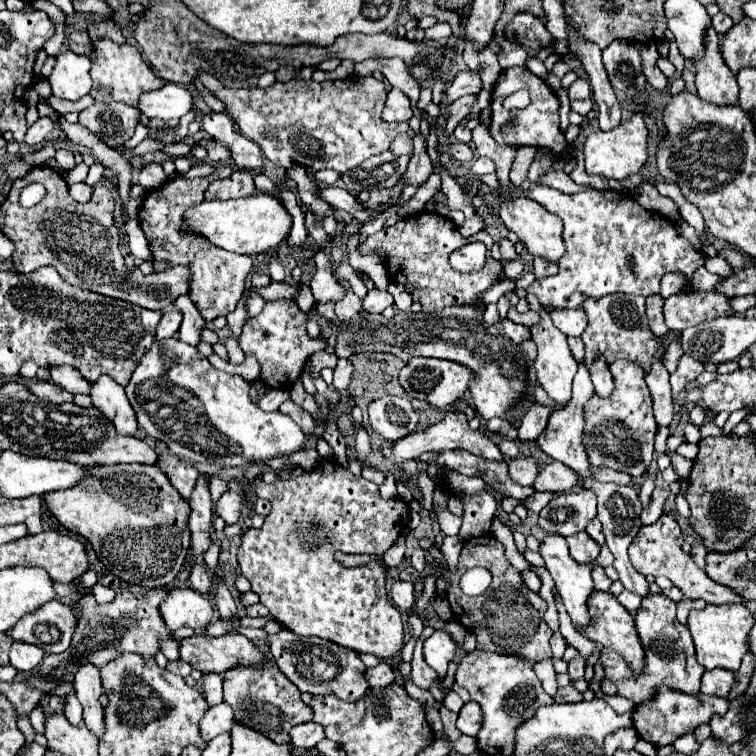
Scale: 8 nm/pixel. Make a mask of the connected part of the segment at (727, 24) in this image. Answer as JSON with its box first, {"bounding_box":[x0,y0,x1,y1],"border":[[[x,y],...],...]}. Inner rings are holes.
{"bounding_box":[713,12,733,34],"border":[[[719,12],[717,16],[713,16],[713,28],[715,28],[719,34],[725,34],[731,26],[733,26],[733,20],[731,20],[729,16],[725,16],[723,12]]]}

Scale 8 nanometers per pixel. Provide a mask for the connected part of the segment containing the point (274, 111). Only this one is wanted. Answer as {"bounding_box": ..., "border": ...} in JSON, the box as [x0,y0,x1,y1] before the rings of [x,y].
{"bounding_box":[201,72,407,174],"border":[[[201,72],[203,86],[219,98],[227,114],[235,120],[241,134],[259,144],[267,160],[281,168],[291,162],[303,164],[311,170],[333,168],[341,174],[357,168],[363,160],[389,150],[397,134],[407,132],[407,124],[389,124],[381,120],[385,104],[385,86],[373,76],[351,76],[351,80],[315,82],[291,80],[287,84],[275,82],[269,88],[225,88],[217,76]]]}

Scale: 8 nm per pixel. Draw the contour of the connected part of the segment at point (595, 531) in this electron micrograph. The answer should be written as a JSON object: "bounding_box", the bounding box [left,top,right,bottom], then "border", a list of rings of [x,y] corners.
{"bounding_box":[587,518,605,544],"border":[[[593,518],[589,524],[587,524],[587,534],[597,542],[597,544],[605,544],[605,536],[603,536],[603,526],[601,526],[601,522],[597,520],[597,518]]]}

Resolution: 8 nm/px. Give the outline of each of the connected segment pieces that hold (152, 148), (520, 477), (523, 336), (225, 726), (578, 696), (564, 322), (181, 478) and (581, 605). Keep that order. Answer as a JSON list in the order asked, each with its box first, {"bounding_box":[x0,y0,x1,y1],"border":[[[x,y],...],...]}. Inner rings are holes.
[{"bounding_box":[131,136,167,156],"border":[[[147,136],[142,142],[140,142],[132,151],[131,156],[142,156],[148,152],[162,151],[167,144],[158,139],[153,139]]]},{"bounding_box":[509,458,539,486],"border":[[[515,458],[509,462],[511,478],[523,486],[533,486],[537,472],[539,472],[539,464],[535,458]]]},{"bounding_box":[503,320,531,344],"border":[[[503,320],[503,332],[505,336],[509,336],[515,344],[523,344],[525,340],[531,340],[531,332],[527,326],[521,326],[521,324],[513,324],[511,320]]]},{"bounding_box":[199,702,233,740],"border":[[[225,702],[211,706],[199,726],[203,740],[213,740],[221,732],[229,732],[233,726],[233,708],[229,708]]]},{"bounding_box":[555,686,583,704],"border":[[[565,686],[565,688],[559,688],[557,694],[555,694],[555,702],[559,704],[567,704],[567,702],[581,702],[583,700],[583,694],[573,686]]]},{"bounding_box":[549,308,587,336],"border":[[[583,308],[577,310],[553,310],[549,312],[553,324],[567,336],[581,336],[587,328],[587,316]]]},{"bounding_box":[157,452,197,502],"border":[[[163,452],[159,454],[159,460],[157,460],[157,466],[167,474],[167,478],[171,480],[173,488],[189,502],[189,496],[195,488],[195,482],[197,482],[197,468],[185,460],[181,460],[179,456],[171,454],[171,452]]]},{"bounding_box":[539,536,595,628],"border":[[[547,536],[541,542],[539,554],[543,556],[557,584],[563,606],[567,608],[573,624],[577,628],[589,626],[591,620],[589,620],[587,600],[595,590],[595,584],[591,578],[591,566],[577,564],[569,556],[569,546],[567,542],[561,540],[561,536]]]}]

